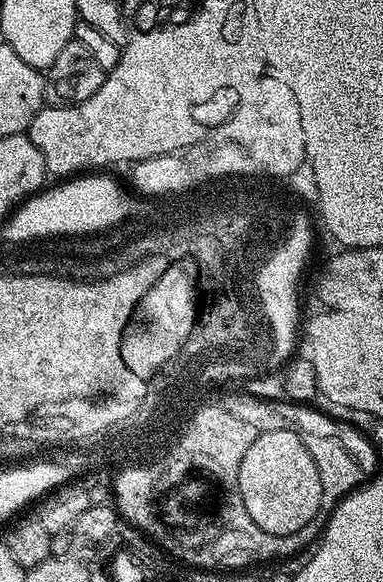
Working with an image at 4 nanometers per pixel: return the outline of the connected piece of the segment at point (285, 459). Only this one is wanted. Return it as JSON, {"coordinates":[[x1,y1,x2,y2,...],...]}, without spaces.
{"coordinates":[[291,431,255,434,248,453,244,453,244,461,240,461,238,484,244,509,269,535,294,535,324,507,320,469,316,469,316,461,312,461,312,453,308,453,304,441]]}

